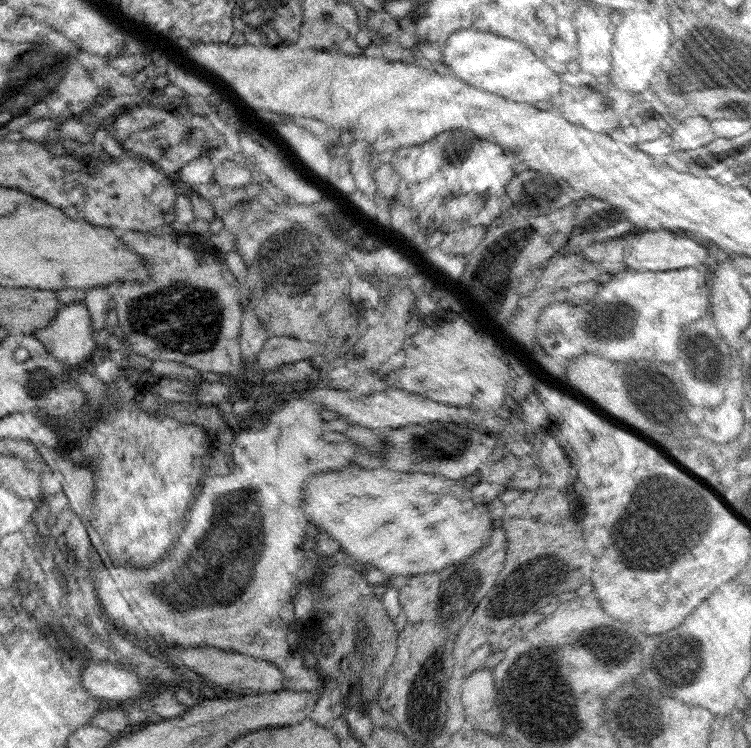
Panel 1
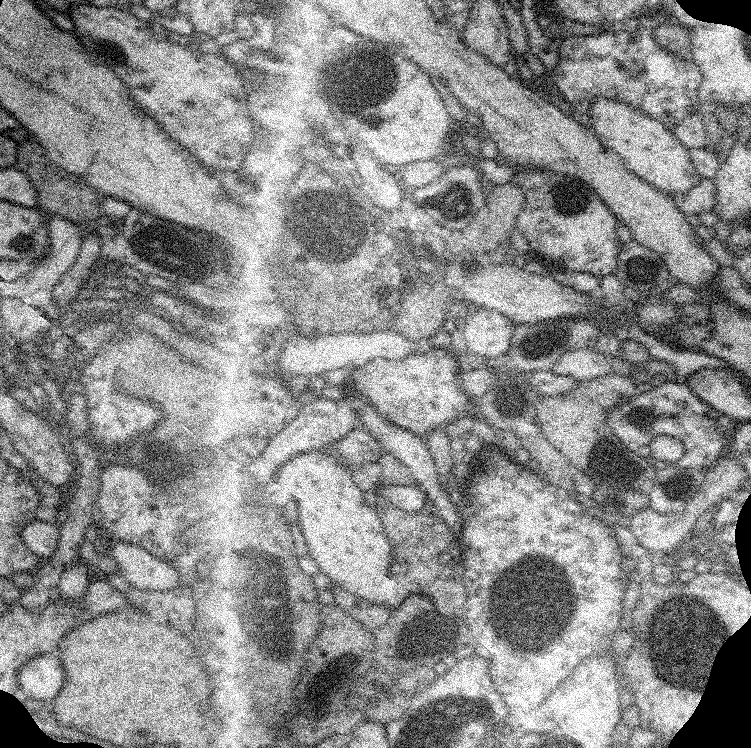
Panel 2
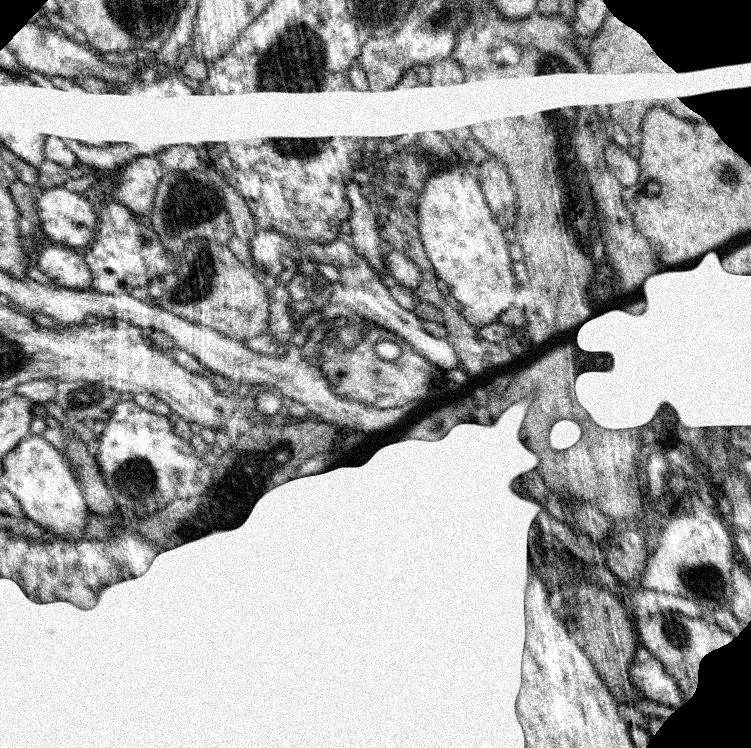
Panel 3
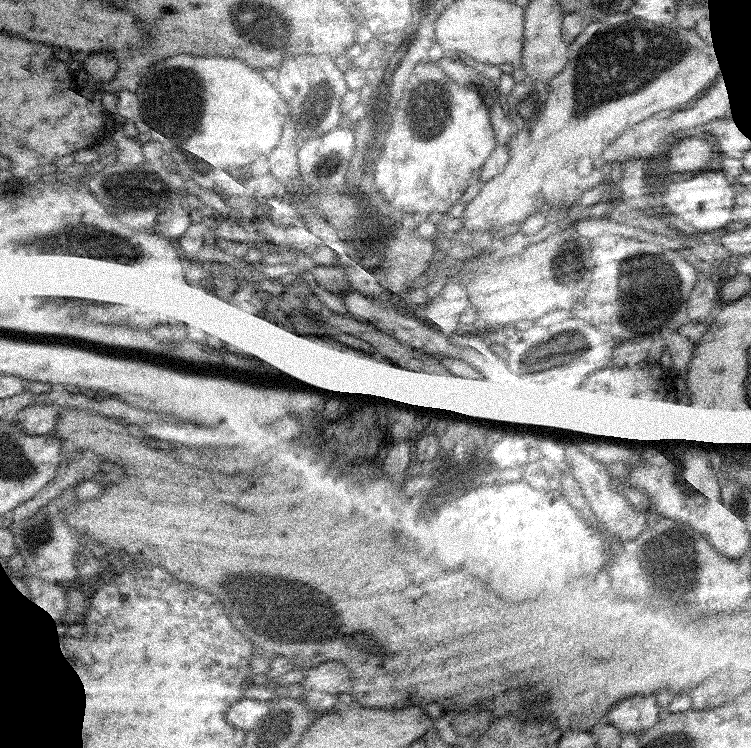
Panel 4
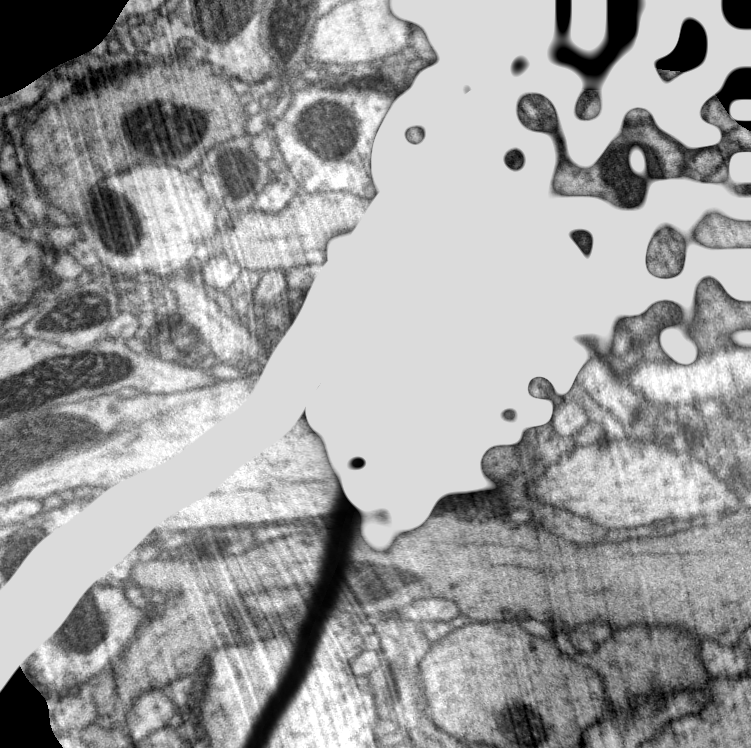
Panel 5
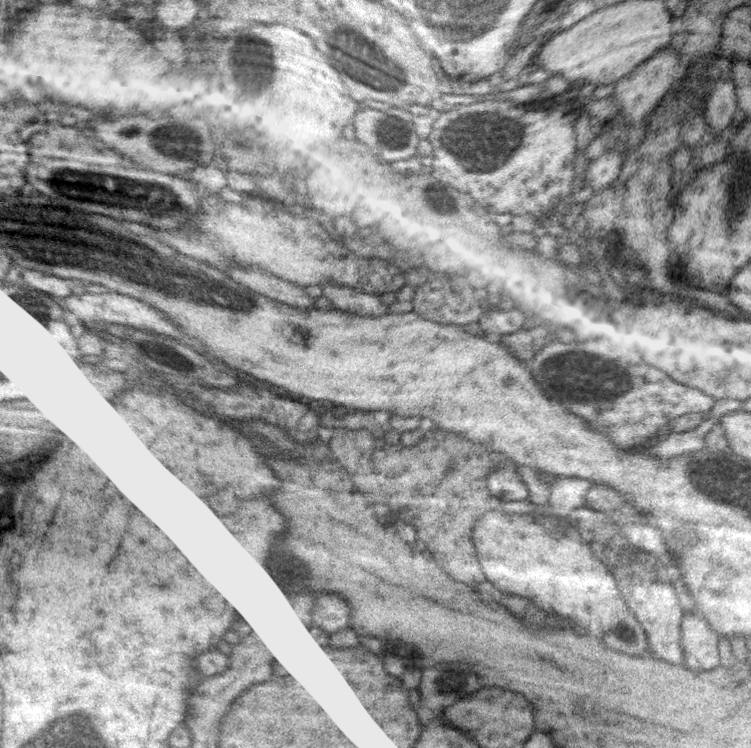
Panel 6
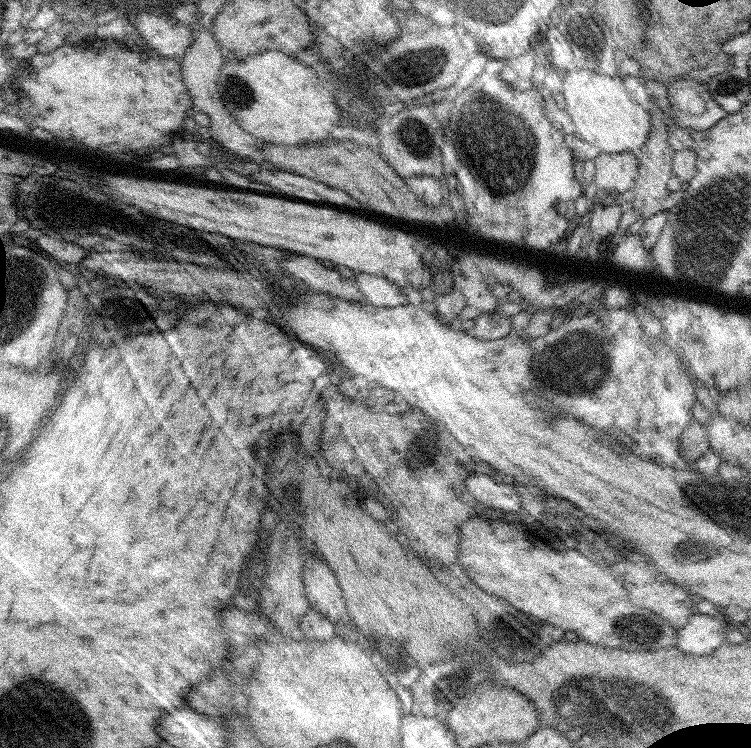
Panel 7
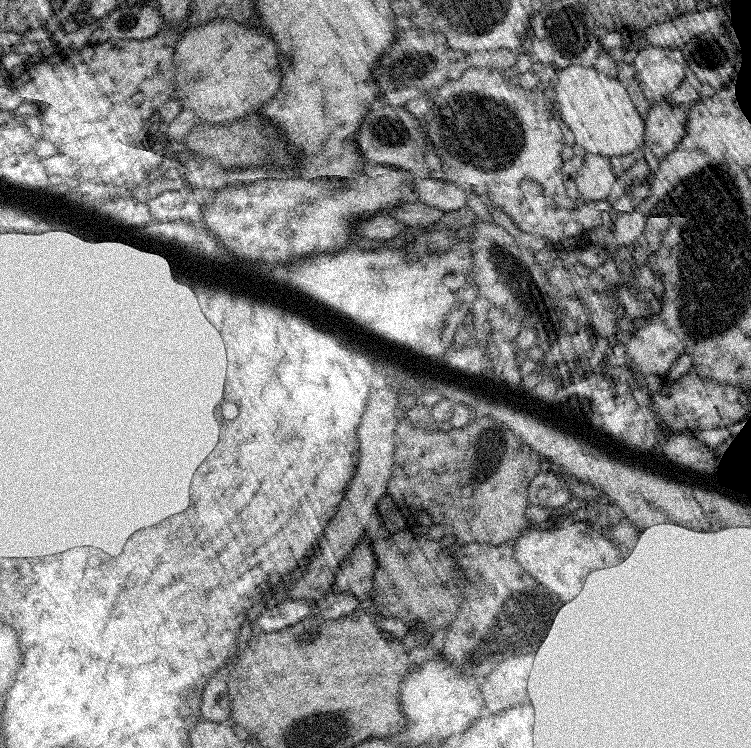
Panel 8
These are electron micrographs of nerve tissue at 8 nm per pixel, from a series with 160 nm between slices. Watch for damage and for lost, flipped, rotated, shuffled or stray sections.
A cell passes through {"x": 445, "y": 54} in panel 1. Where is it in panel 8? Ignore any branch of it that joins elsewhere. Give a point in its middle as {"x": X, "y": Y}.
{"x": 603, "y": 116}

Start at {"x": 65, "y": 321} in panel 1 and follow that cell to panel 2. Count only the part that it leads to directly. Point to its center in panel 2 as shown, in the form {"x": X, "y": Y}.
{"x": 25, "y": 320}

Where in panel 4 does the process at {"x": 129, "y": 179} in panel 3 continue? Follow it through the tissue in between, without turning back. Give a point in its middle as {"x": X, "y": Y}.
{"x": 706, "y": 299}

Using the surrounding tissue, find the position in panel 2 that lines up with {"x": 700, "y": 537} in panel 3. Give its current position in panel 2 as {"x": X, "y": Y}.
{"x": 24, "y": 340}

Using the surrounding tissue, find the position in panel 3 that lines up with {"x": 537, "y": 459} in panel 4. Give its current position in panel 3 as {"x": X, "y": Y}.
{"x": 390, "y": 233}

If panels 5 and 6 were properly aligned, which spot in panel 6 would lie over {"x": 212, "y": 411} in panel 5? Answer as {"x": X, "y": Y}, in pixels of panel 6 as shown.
{"x": 273, "y": 314}

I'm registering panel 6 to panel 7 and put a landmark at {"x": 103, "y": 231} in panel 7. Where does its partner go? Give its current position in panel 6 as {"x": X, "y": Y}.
{"x": 107, "y": 271}

